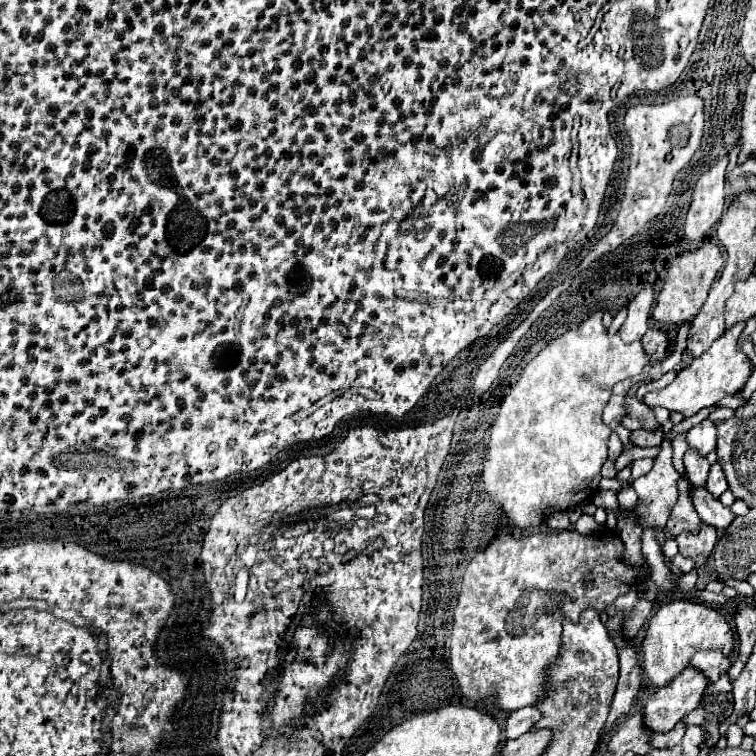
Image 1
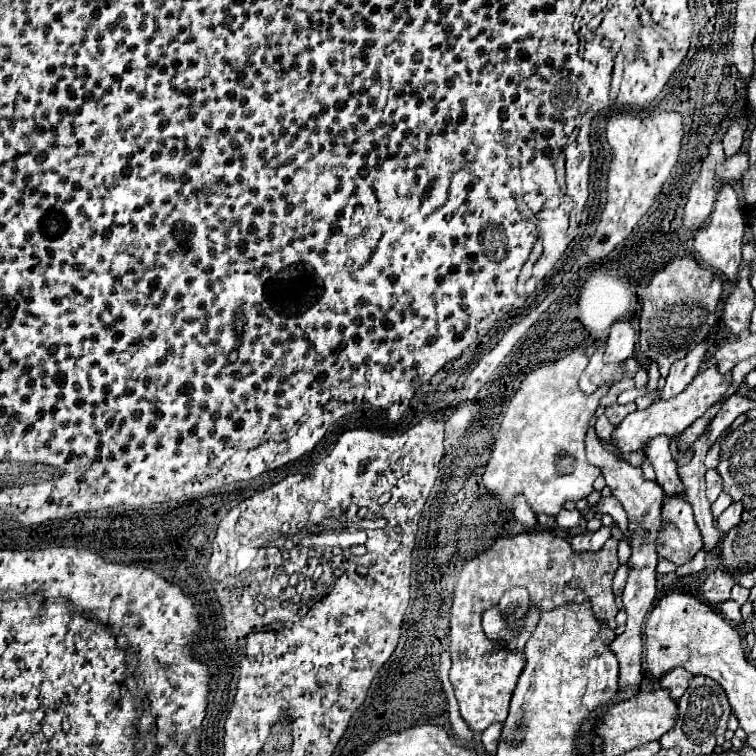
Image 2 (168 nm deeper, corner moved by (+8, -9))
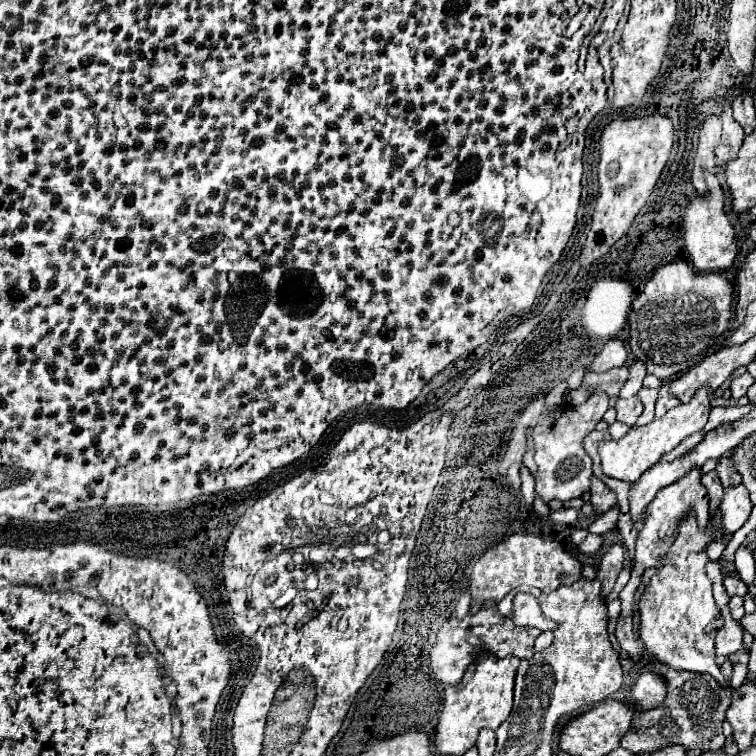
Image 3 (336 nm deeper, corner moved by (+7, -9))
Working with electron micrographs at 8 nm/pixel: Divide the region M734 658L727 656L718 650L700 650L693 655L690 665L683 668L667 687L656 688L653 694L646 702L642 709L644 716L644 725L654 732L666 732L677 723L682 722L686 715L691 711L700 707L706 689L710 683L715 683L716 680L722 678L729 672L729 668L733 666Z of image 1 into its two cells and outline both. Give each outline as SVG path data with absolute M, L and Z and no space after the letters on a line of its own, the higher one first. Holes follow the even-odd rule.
M700 650L693 655L690 664L699 669L710 683L715 683L716 680L722 678L729 672L729 668L733 666L734 658L727 656L718 650Z
M691 664L683 668L667 687L656 688L642 709L644 725L654 732L666 732L700 707L709 678Z

